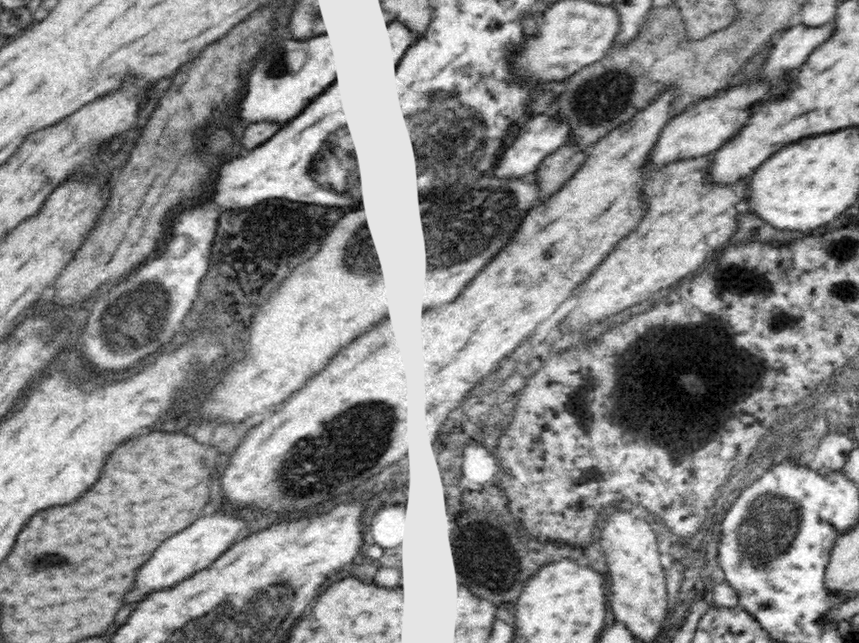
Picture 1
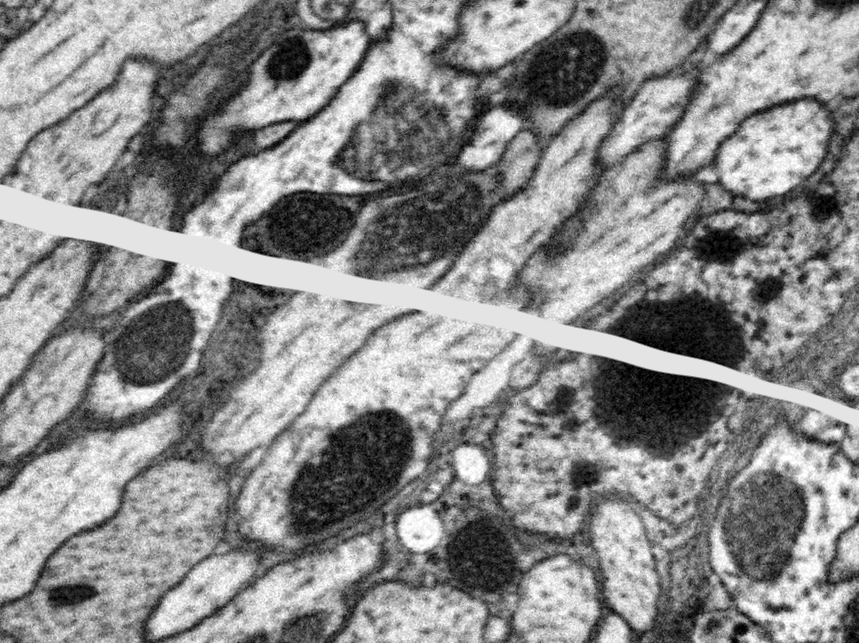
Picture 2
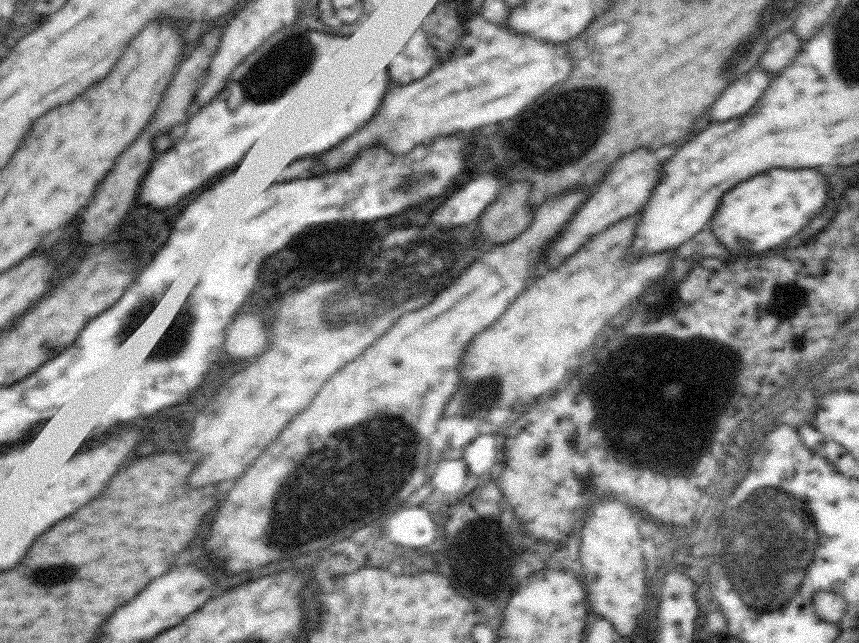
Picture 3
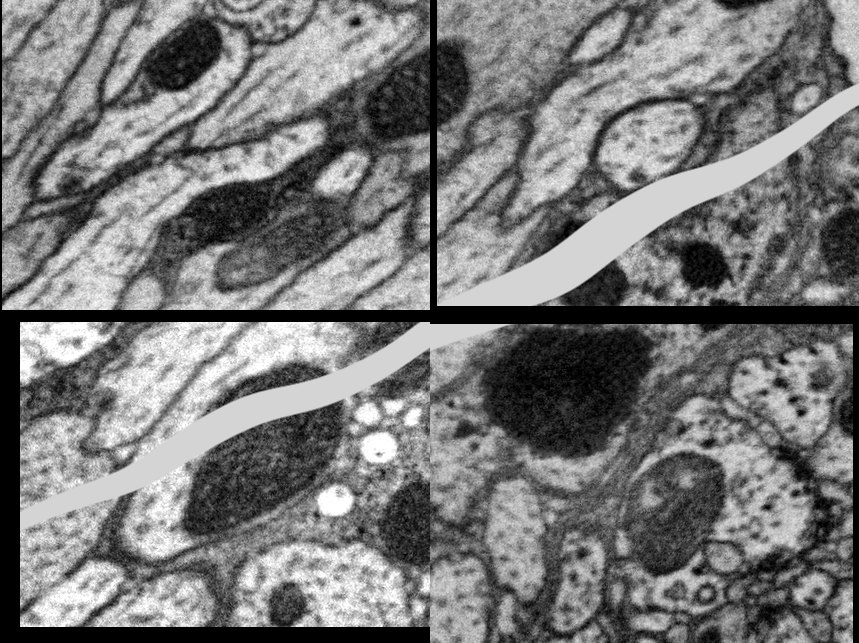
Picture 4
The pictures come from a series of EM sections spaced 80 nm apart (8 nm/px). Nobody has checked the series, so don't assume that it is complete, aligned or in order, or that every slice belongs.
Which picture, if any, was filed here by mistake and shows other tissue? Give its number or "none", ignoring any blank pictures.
none

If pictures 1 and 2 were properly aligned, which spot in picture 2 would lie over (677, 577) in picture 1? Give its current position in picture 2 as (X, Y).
(674, 574)

